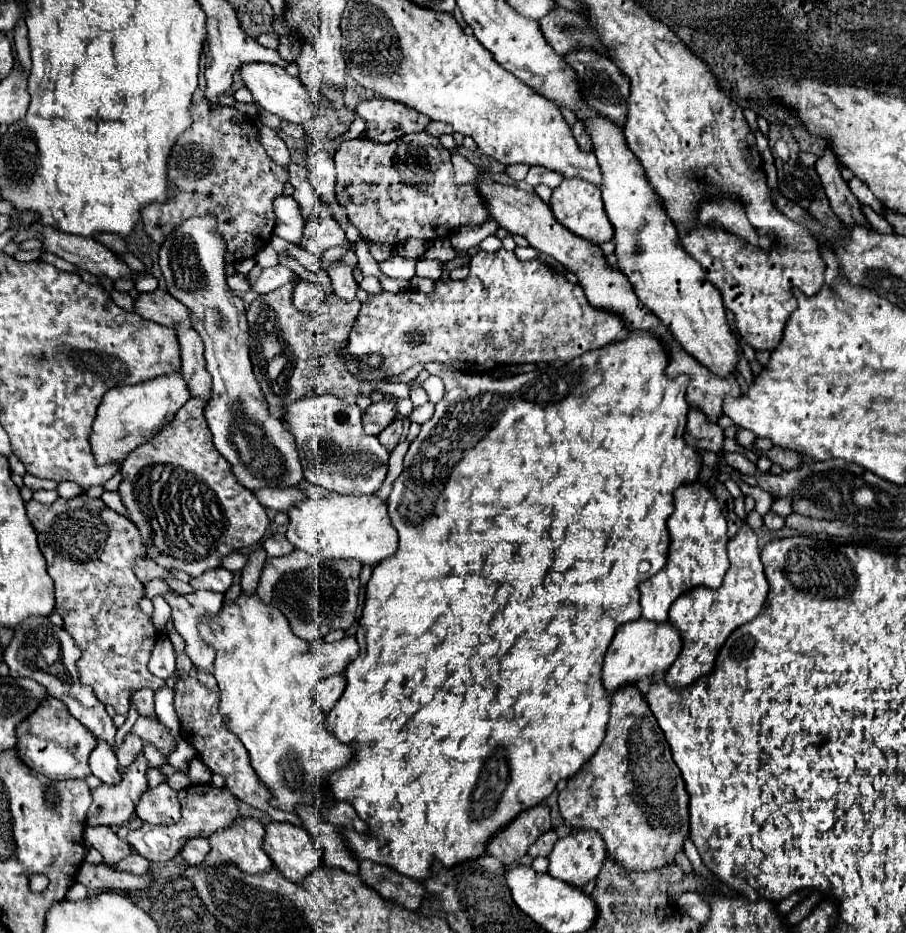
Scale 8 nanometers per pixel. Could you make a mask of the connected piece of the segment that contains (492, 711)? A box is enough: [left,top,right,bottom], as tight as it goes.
[320,333,700,881]

